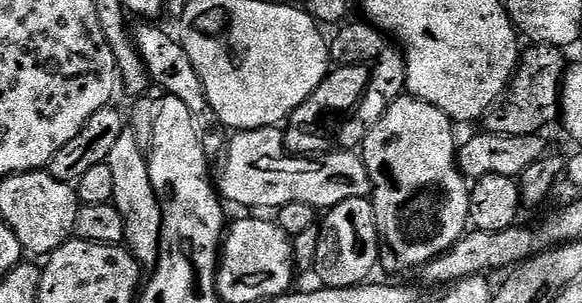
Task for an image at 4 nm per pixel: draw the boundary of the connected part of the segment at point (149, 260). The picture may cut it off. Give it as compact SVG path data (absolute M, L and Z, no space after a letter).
M132 130L119 134L107 163L111 166L115 185L111 203L117 207L119 214L123 214L125 244L142 269L152 269L156 265L157 251L161 245L161 207L155 186L151 186L147 154L139 148L136 134Z

